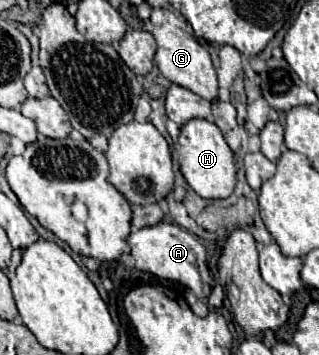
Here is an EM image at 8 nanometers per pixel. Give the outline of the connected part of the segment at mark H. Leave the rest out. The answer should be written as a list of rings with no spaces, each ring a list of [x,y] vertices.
[[[190,120],[180,128],[180,138],[176,140],[176,150],[178,150],[178,162],[180,162],[180,172],[184,174],[186,182],[190,188],[202,196],[202,198],[228,198],[234,192],[236,186],[236,164],[234,164],[234,152],[226,144],[222,132],[218,126],[210,120]]]

